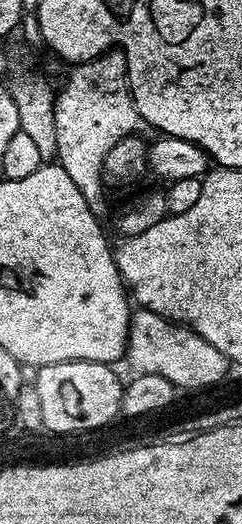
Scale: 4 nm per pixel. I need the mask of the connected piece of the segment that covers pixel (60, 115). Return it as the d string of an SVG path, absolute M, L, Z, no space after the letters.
M111 50L105 55L100 55L94 60L86 63L79 63L69 70L70 77L66 80L66 85L57 89L55 102L55 122L56 122L56 150L58 151L57 163L62 165L64 174L76 182L80 194L84 194L86 205L94 211L95 216L105 217L106 196L102 193L104 180L98 173L102 172L104 158L116 142L124 138L135 135L143 127L140 114L136 110L136 102L130 93L130 83L126 77L126 55L121 50Z

